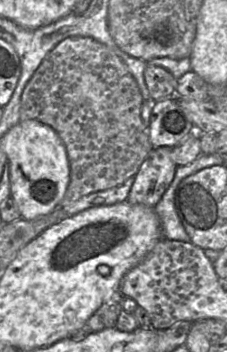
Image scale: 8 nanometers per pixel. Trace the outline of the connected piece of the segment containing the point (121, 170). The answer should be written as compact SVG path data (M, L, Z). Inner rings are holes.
M68 37L45 56L23 90L20 120L37 120L51 126L66 147L70 181L58 208L67 207L87 194L110 189L135 176L153 148L148 126L141 118L143 100L135 79L122 60L106 45L91 37Z

